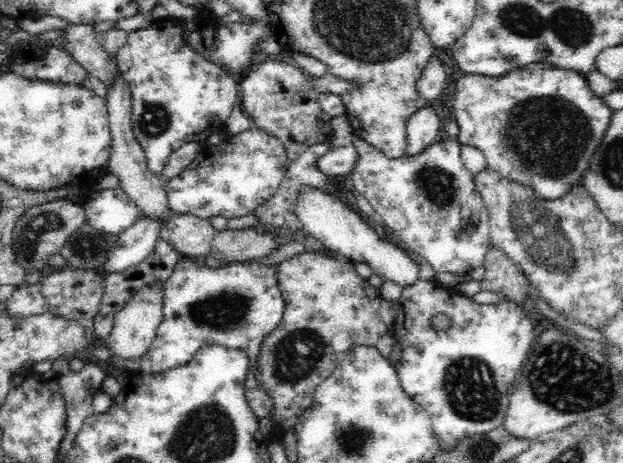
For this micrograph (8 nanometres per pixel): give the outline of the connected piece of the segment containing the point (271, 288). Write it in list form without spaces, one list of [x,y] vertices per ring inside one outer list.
[[[189,260],[178,262],[171,276],[163,282],[163,316],[149,350],[136,359],[121,359],[113,357],[109,347],[97,340],[91,352],[102,364],[114,360],[116,366],[149,374],[187,364],[199,348],[208,344],[241,349],[249,355],[250,372],[245,378],[245,397],[253,415],[260,420],[271,413],[273,397],[257,381],[257,358],[261,344],[279,326],[285,310],[285,299],[277,288],[277,267],[278,264],[264,265],[256,261],[229,263],[218,268]]]

